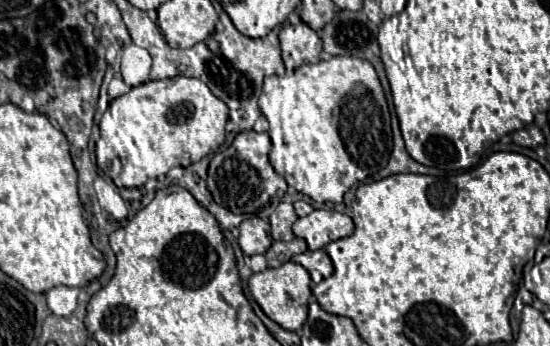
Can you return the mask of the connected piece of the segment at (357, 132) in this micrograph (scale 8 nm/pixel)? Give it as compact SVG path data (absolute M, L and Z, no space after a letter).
M332 56L330 60L300 66L300 70L295 71L292 74L286 72L285 76L264 78L264 88L258 98L260 112L270 122L270 162L288 186L310 196L314 202L340 204L344 194L356 182L362 182L370 174L382 170L392 154L390 110L384 90L378 84L374 66L362 58Z

